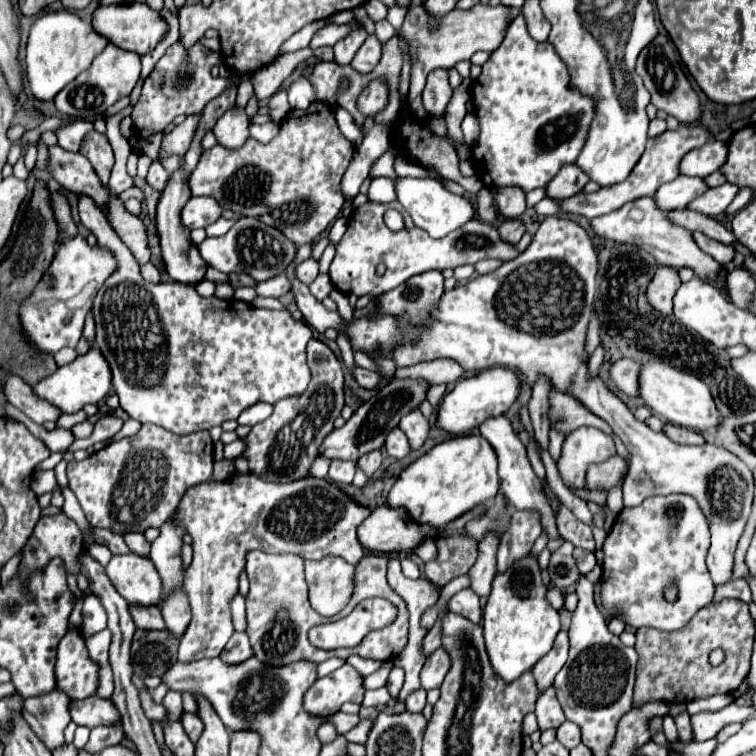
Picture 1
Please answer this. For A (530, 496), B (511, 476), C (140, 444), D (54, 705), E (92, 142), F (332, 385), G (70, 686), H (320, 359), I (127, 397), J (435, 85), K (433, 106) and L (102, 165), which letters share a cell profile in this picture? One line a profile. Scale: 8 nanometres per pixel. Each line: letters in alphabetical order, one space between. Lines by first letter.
A B
C
D
E L
F H
G
I
J K

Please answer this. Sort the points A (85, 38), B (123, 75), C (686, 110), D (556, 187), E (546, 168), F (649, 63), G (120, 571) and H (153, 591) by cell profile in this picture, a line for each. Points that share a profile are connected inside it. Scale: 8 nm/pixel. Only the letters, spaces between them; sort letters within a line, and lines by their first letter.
A
B
C F
D
E
G H

